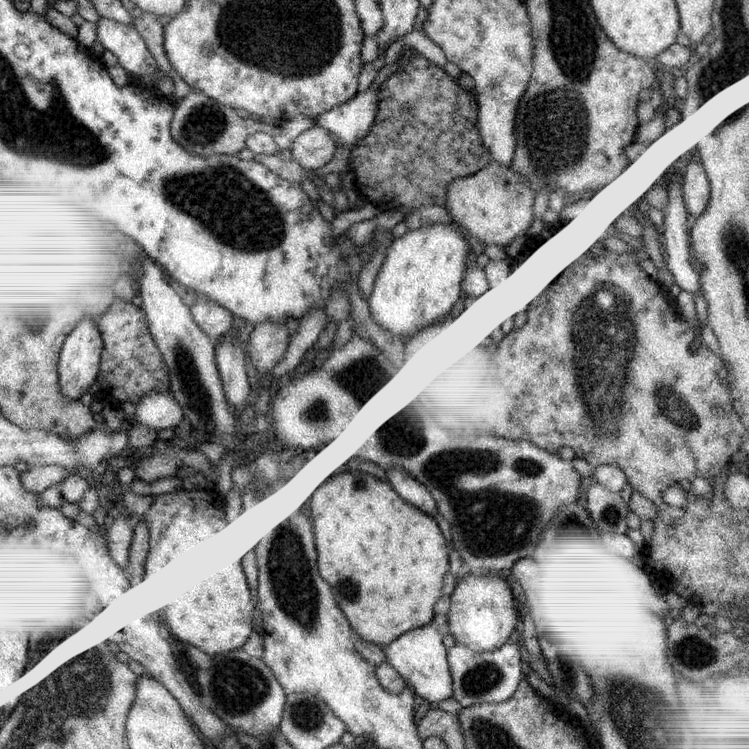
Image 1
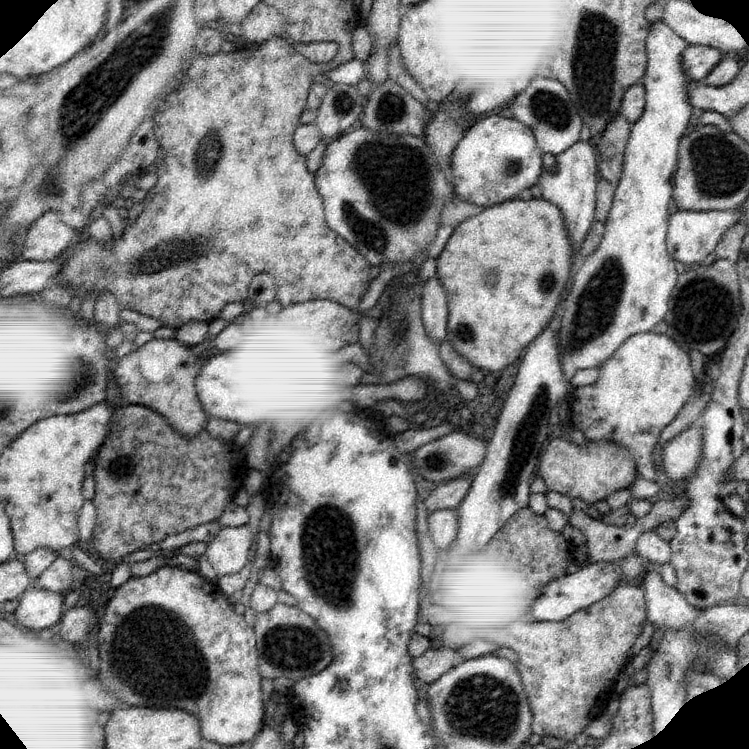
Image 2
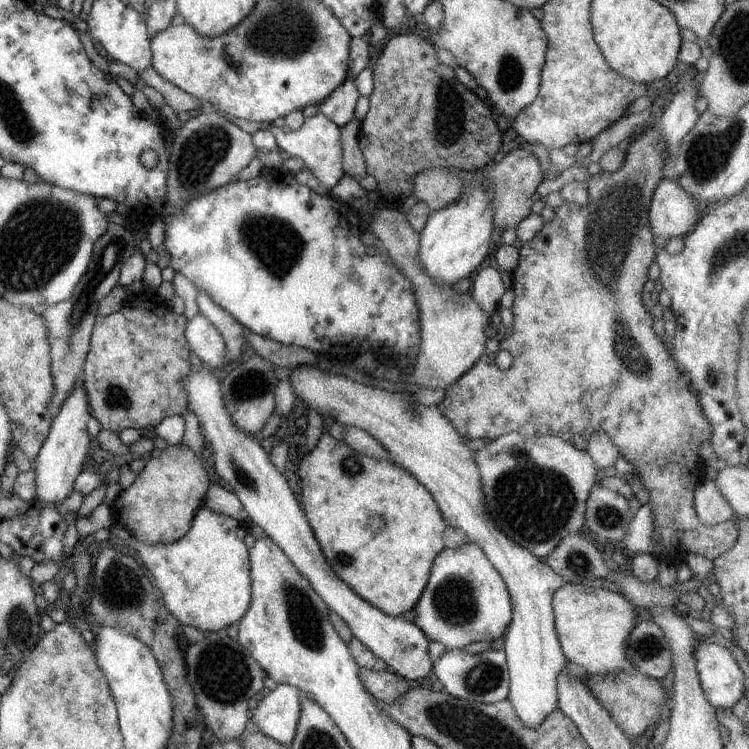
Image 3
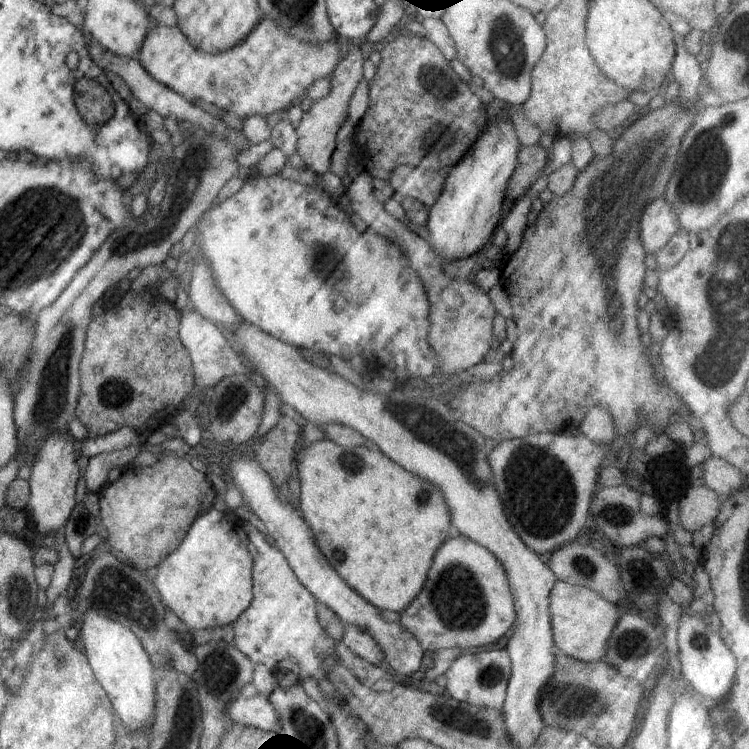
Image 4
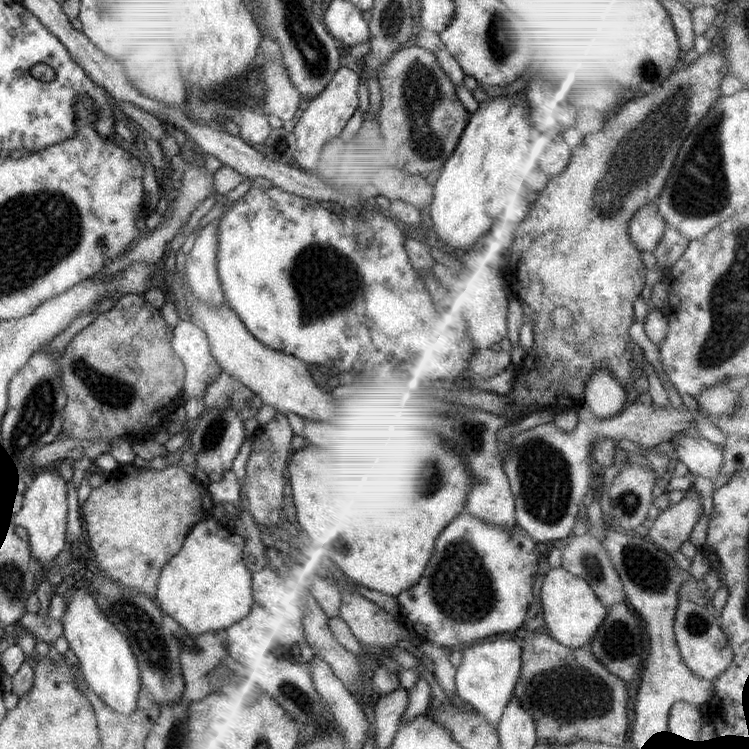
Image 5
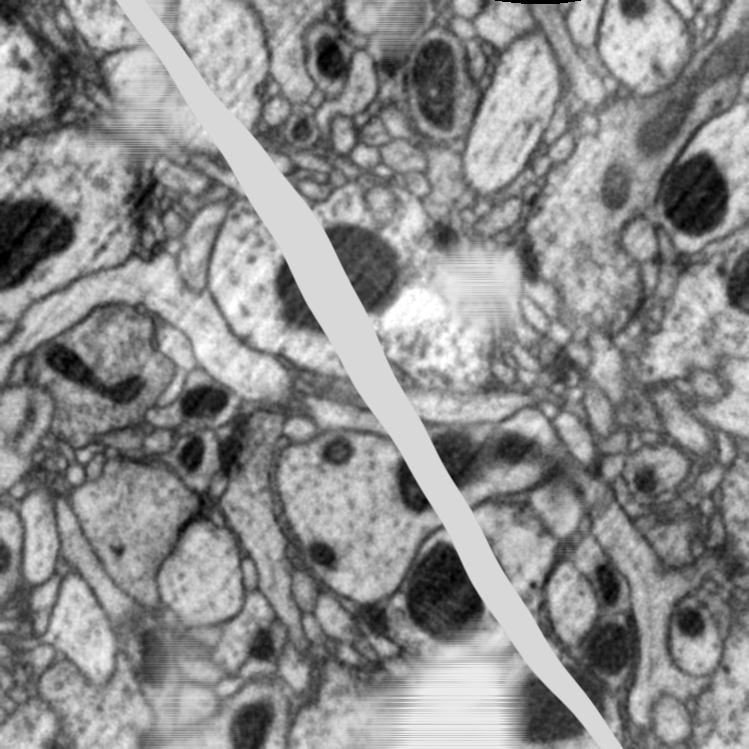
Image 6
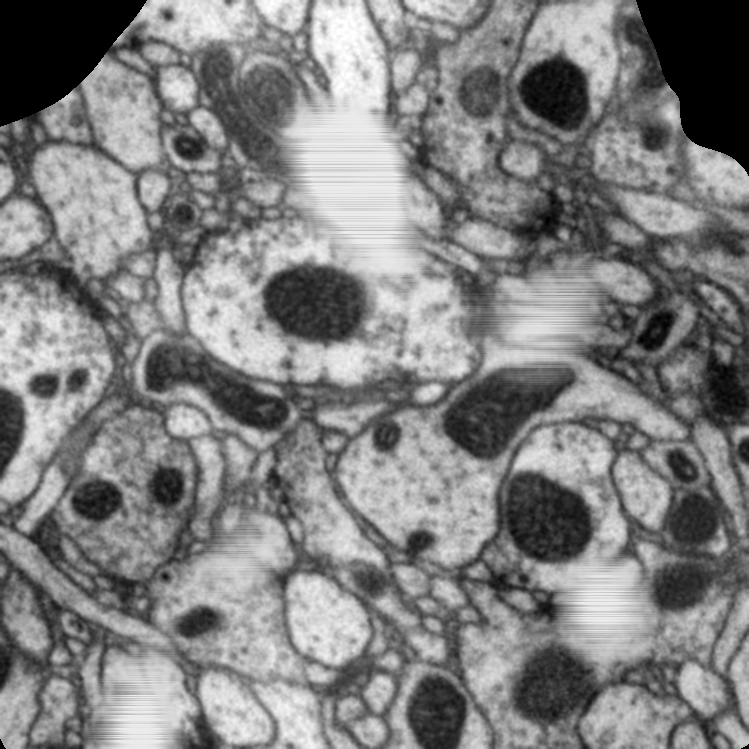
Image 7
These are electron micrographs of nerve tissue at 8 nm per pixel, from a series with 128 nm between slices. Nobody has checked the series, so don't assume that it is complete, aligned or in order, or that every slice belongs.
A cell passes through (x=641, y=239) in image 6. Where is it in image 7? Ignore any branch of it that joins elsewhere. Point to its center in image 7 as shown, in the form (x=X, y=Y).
(x=524, y=161)

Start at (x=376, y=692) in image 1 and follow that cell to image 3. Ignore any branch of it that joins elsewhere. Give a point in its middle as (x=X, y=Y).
(x=287, y=629)

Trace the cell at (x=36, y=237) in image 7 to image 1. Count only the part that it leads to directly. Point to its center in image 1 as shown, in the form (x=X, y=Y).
(x=283, y=43)

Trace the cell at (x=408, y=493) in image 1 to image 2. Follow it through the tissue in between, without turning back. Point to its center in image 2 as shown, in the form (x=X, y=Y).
(x=434, y=314)

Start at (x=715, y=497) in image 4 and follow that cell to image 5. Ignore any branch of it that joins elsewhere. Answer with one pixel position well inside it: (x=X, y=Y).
(x=672, y=527)

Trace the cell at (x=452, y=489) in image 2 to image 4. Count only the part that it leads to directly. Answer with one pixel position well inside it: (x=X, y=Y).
(x=204, y=299)

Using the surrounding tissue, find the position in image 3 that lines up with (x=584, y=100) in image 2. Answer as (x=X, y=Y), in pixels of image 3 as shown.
(x=464, y=708)

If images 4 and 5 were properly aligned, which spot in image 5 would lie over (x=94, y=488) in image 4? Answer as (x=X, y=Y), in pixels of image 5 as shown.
(x=90, y=496)

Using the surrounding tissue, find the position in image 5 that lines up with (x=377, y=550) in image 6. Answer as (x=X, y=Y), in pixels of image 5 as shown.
(x=394, y=533)

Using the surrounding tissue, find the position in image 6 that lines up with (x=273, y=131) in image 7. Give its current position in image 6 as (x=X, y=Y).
(x=419, y=101)

